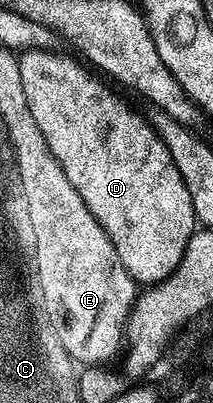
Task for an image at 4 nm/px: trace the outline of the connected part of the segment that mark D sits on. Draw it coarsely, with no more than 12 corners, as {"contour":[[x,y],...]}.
{"contour":[[54,51],[29,111],[125,270],[156,285],[197,229],[146,117]]}

